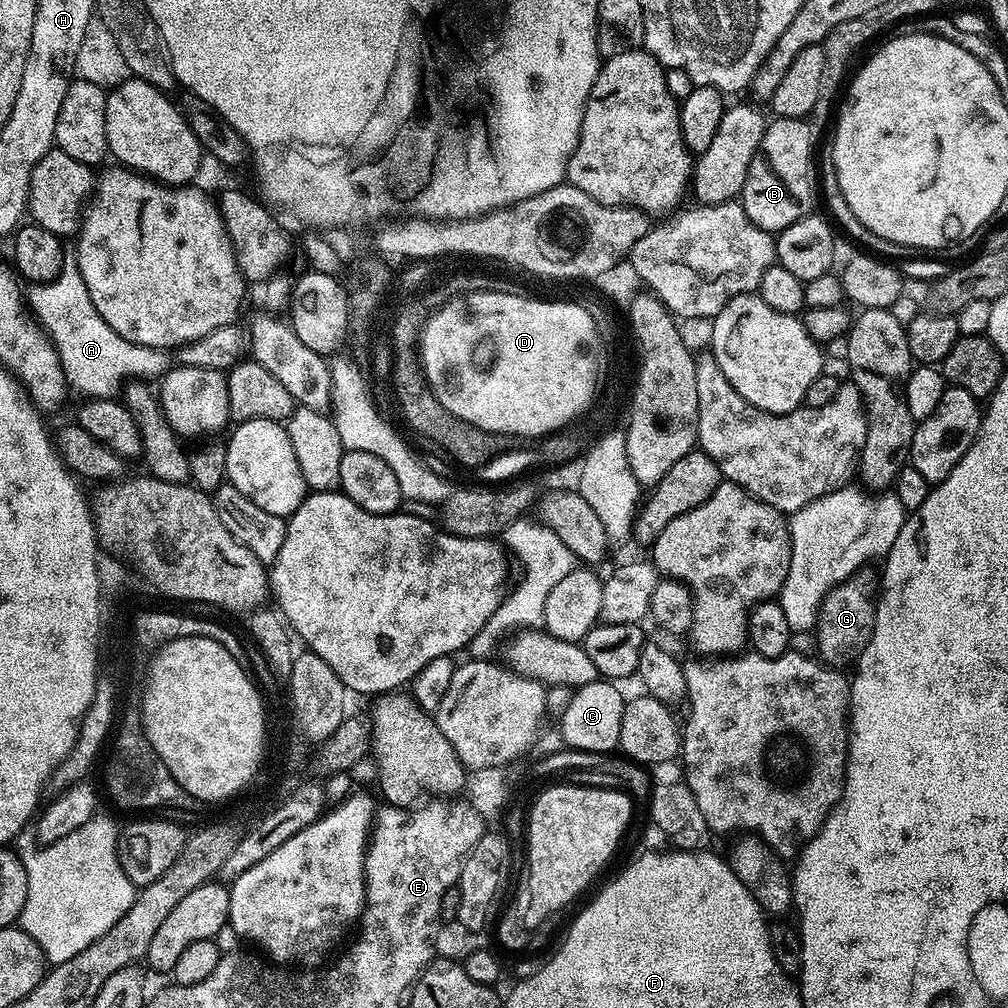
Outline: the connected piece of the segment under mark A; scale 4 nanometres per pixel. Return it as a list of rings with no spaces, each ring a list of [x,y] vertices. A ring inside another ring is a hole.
[[[70,248],[64,252],[62,270],[54,279],[48,280],[46,283],[31,285],[29,289],[29,292],[28,290],[26,292],[27,307],[59,356],[65,381],[71,387],[73,385],[82,393],[82,396],[93,399],[109,399],[119,393],[125,380],[131,378],[152,380],[167,372],[170,358],[165,351],[132,343],[128,339],[122,338],[116,331],[111,330],[110,326],[106,324],[106,320],[95,309],[94,302],[90,299],[90,292],[86,289],[86,282],[83,281],[81,270],[78,268],[75,249]]]

